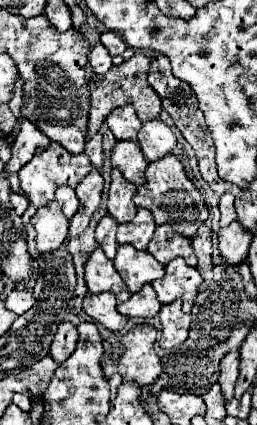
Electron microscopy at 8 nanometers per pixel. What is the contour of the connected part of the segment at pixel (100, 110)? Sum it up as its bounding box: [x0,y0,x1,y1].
[86,54,162,138]

